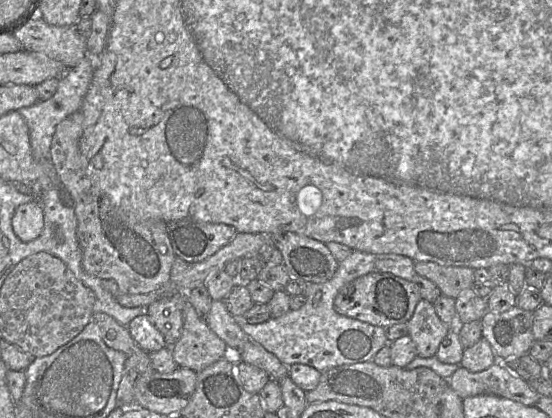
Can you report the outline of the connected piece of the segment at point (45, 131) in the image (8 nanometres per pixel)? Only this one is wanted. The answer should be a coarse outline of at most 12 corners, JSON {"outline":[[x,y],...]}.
{"outline":[[100,55],[59,78],[50,99],[17,110],[32,155],[51,160],[57,125],[80,110]]}

